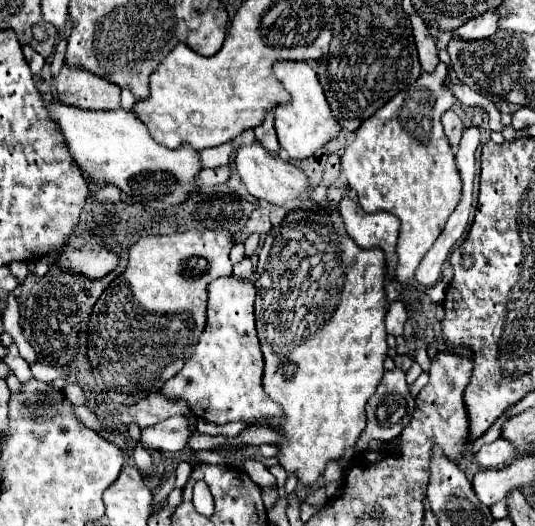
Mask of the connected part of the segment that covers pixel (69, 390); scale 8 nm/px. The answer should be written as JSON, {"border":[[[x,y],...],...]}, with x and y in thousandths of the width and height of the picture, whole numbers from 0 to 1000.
{"border":[[[125,728],[114,747],[121,751],[121,759],[136,770],[159,770],[159,755],[155,755],[155,740],[144,732],[144,728]]]}

